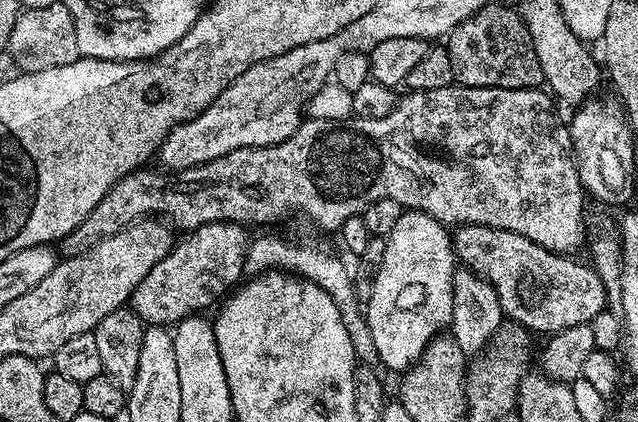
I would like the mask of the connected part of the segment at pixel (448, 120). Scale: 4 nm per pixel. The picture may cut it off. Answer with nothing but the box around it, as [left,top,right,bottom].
[58,83,586,258]

